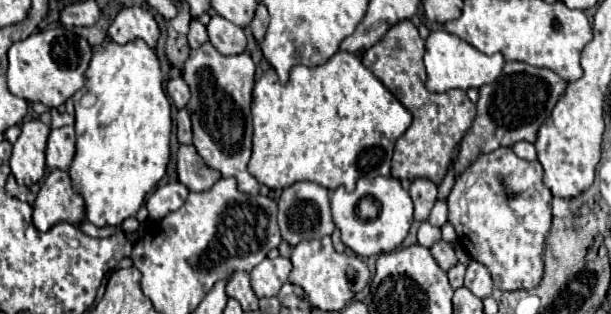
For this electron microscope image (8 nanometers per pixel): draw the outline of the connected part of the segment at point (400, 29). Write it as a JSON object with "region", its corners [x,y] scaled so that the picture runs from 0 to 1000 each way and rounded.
{"region":[[[661,61],[635,92],[635,105],[602,150],[592,175],[592,201],[628,264],[628,277],[674,360],[674,398],[651,443],[642,500],[642,557],[648,570],[697,564],[720,589],[730,538],[746,500],[746,462],[769,411],[779,366],[779,334],[766,315],[763,290],[736,283],[730,296],[704,296],[694,277],[697,226],[691,201],[694,124],[687,124],[681,80]]]}

